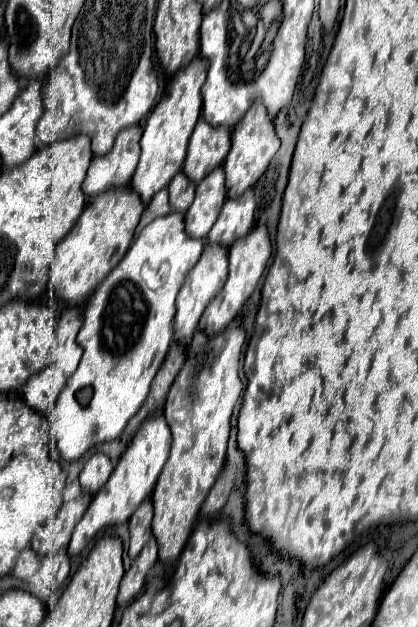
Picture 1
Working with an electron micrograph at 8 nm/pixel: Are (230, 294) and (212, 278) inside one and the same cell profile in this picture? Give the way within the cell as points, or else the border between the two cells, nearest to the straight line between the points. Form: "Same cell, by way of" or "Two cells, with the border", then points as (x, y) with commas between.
Two cells, with the border (198, 330), (198, 324), (203, 311), (211, 302), (211, 299), (225, 286), (228, 277), (228, 248)

